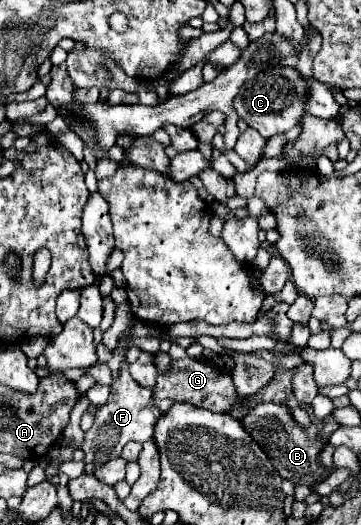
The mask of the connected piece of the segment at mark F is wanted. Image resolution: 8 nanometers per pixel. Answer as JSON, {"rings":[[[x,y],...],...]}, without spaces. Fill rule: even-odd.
{"rings":[[[123,361],[117,379],[111,385],[111,395],[107,403],[97,411],[93,427],[85,433],[85,443],[81,449],[85,451],[85,471],[93,473],[103,463],[121,455],[121,449],[129,441],[145,441],[153,437],[153,425],[161,411],[153,407],[153,393],[149,387],[141,387],[133,377],[129,377],[129,363]]]}

